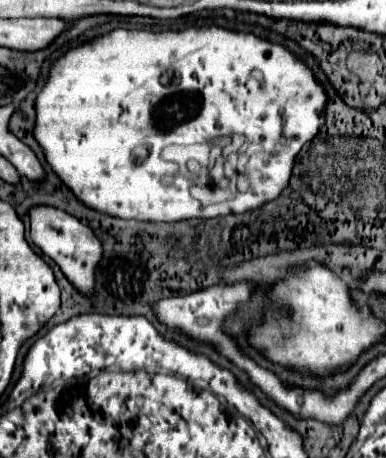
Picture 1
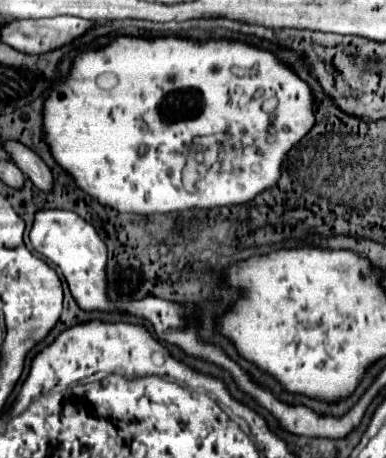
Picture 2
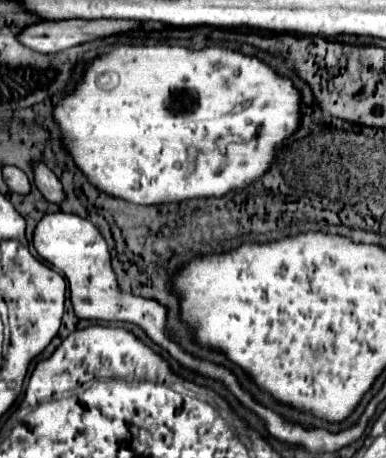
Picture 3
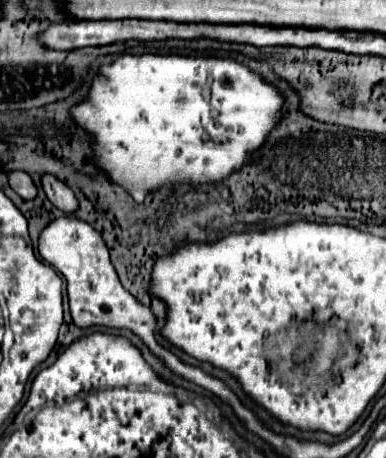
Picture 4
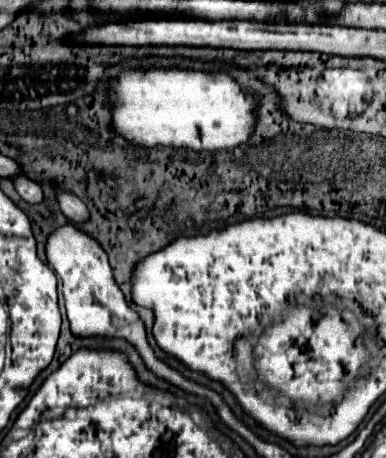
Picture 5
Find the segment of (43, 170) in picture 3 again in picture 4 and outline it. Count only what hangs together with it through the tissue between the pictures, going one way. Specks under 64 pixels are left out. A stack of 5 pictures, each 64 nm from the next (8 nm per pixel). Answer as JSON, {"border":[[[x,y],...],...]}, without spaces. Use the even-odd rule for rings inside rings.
{"border":[[[48,174],[48,176],[44,176],[42,186],[44,186],[44,192],[46,192],[48,200],[50,200],[56,208],[60,208],[64,214],[76,214],[76,210],[78,210],[78,200],[76,200],[74,192],[72,192],[64,182],[60,182],[56,176]]]}

